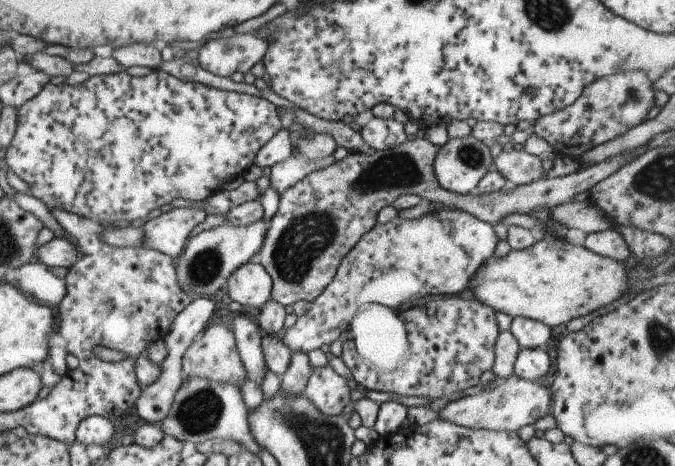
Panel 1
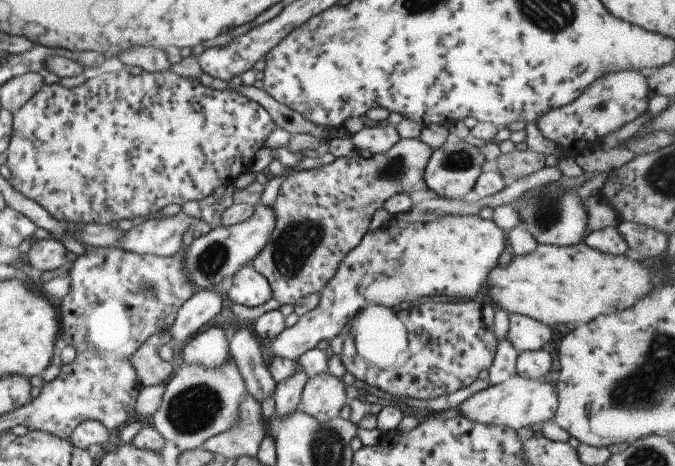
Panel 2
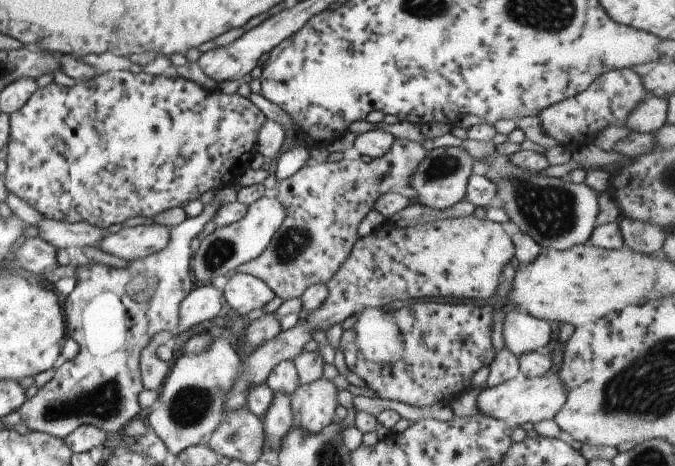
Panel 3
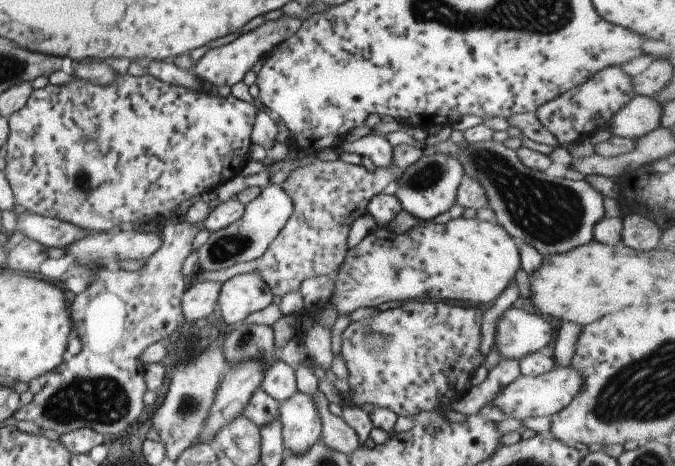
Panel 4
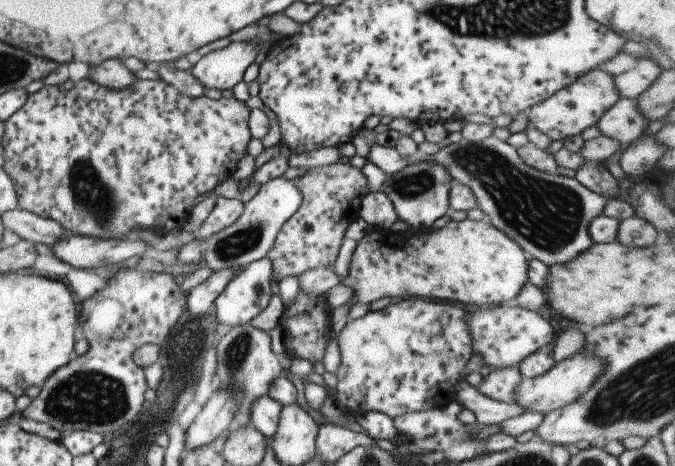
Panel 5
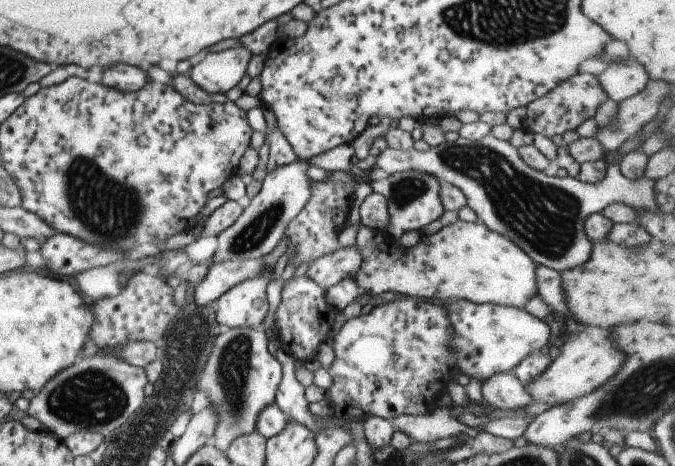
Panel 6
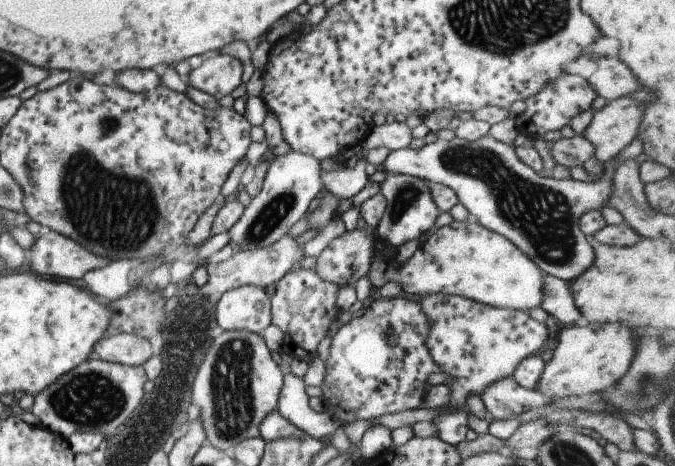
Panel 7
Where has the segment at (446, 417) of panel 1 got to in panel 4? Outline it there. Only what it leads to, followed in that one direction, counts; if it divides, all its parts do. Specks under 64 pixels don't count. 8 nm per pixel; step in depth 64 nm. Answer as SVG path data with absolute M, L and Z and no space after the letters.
M569 364L567 366L555 365L552 370L540 376L524 379L520 375L515 382L501 388L499 394L491 400L491 404L499 408L505 414L505 418L524 420L532 417L551 417L555 412L565 408L577 392L581 392L581 386L583 386L581 370L577 372L575 368L569 368Z

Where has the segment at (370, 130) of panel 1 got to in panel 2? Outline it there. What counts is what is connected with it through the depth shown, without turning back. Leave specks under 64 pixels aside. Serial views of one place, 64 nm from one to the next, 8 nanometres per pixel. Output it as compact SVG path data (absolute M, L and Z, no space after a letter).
M381 124L365 126L356 134L351 136L353 147L356 151L367 150L371 155L383 154L394 146L397 130L395 127Z

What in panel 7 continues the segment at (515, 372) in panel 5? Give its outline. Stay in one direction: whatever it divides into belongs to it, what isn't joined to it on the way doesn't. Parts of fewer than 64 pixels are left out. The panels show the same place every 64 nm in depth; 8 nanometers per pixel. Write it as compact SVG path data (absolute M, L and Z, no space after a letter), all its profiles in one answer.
M512 375L496 380L484 391L480 392L481 402L484 408L493 417L492 419L504 419L516 417L526 410L533 410L546 405L554 399L546 399L537 391L520 387Z

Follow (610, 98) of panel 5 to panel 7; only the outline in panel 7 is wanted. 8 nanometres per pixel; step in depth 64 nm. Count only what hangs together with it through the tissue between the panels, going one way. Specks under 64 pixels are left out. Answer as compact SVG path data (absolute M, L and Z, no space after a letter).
M570 73L561 74L524 102L525 110L515 118L514 124L518 132L531 135L533 138L539 138L545 132L561 130L569 124L569 120L573 116L579 114L579 112L589 110L595 97L593 87L590 87L581 76Z

